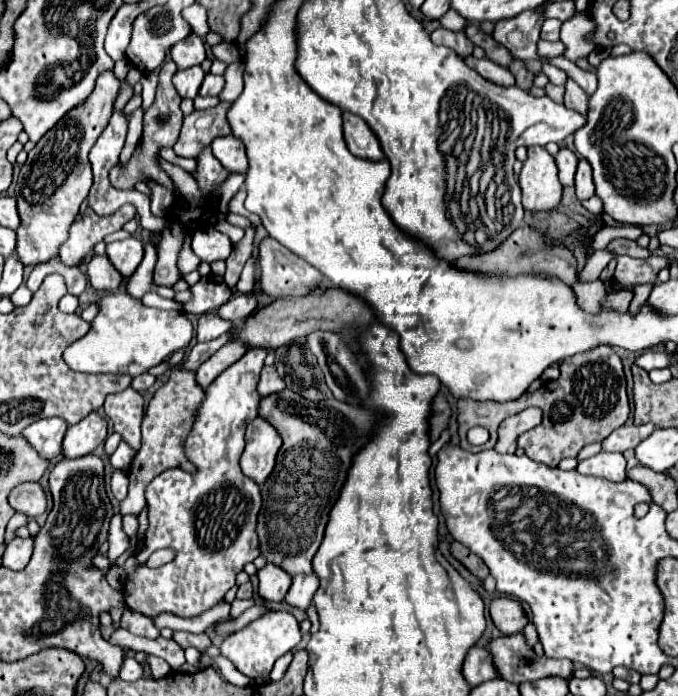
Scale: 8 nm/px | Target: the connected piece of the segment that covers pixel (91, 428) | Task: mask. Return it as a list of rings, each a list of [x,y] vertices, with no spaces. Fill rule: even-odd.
[[[96,412],[88,414],[78,424],[72,424],[66,430],[64,444],[62,444],[64,458],[78,458],[94,452],[106,440],[106,434],[108,434],[106,428],[108,428],[106,420]]]

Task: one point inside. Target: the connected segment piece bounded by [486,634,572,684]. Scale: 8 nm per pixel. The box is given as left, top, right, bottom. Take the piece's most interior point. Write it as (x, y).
(516, 662)

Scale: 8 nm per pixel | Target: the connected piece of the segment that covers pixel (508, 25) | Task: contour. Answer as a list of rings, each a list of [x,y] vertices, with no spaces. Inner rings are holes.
[[[530,10],[526,14],[496,22],[492,38],[504,48],[508,48],[510,54],[518,60],[538,58],[536,42],[540,38],[542,22],[544,18],[538,14],[538,10]]]

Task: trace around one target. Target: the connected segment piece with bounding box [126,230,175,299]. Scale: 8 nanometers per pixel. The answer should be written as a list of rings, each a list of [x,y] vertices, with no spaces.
[[[142,231],[144,256],[138,266],[138,270],[132,274],[132,278],[126,284],[126,290],[134,296],[134,298],[142,298],[146,292],[158,292],[164,298],[174,299],[175,291],[173,288],[160,288],[160,286],[152,286],[152,276],[155,263],[157,261],[156,248],[150,244],[152,232]]]

